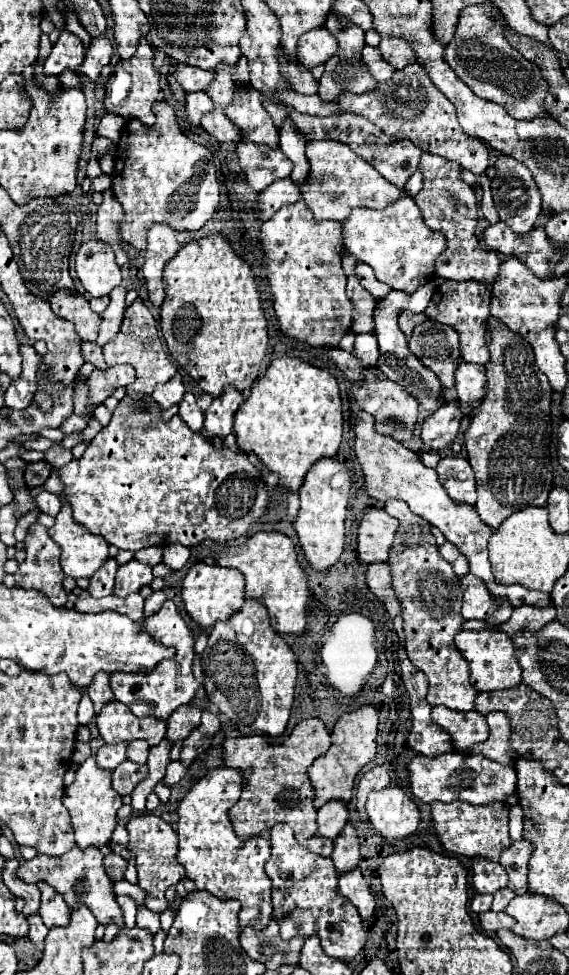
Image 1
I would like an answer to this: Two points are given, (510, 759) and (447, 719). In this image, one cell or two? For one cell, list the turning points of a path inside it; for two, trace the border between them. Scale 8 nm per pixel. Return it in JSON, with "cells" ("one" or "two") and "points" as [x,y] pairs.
{"cells":"two","points":[[471,754],[471,748],[476,743],[483,743],[484,741],[488,740],[488,737],[490,737],[490,727],[485,719],[485,716]]}

